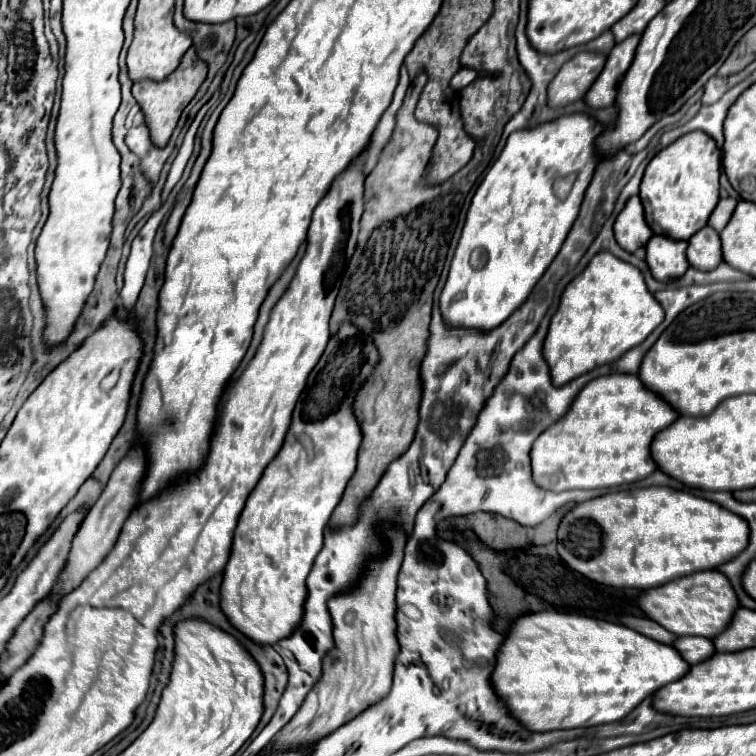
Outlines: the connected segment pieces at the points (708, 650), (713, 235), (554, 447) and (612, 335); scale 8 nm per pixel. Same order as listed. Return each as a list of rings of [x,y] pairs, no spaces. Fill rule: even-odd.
[[[680,636],[674,648],[682,654],[682,658],[690,664],[700,664],[700,660],[708,660],[716,652],[714,642],[702,636]]]
[[[710,226],[696,232],[696,236],[692,236],[692,240],[688,240],[686,256],[688,256],[688,262],[692,268],[700,268],[702,272],[716,268],[716,264],[720,264],[724,260],[718,232],[712,230]]]
[[[610,374],[590,380],[576,396],[564,420],[552,424],[538,436],[532,446],[532,474],[534,482],[552,492],[564,492],[574,488],[612,488],[630,484],[650,476],[658,464],[652,458],[650,444],[654,436],[668,428],[680,414],[666,404],[666,400],[644,386],[636,374]]]
[[[598,252],[590,260],[586,270],[566,286],[560,306],[558,306],[556,314],[552,316],[550,330],[544,340],[544,358],[550,366],[552,384],[556,388],[564,386],[564,384],[572,382],[576,376],[582,376],[598,366],[604,366],[604,364],[610,364],[610,362],[622,358],[630,348],[644,342],[648,338],[648,334],[662,324],[662,320],[664,320],[664,310],[660,308],[658,300],[646,288],[646,282],[644,282],[644,276],[640,274],[640,270],[628,262],[618,260],[610,252]]]

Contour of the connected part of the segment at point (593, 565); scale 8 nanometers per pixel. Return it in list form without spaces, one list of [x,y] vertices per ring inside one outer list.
[[[648,486],[612,492],[600,498],[578,504],[570,510],[558,526],[558,554],[572,568],[586,578],[614,586],[614,588],[652,588],[674,578],[688,576],[700,570],[714,570],[734,560],[750,542],[750,528],[742,516],[728,512],[724,506],[672,490],[668,486]]]

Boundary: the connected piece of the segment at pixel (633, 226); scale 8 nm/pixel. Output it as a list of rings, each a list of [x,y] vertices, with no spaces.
[[[632,196],[626,202],[626,208],[618,214],[614,224],[614,234],[618,244],[626,252],[636,252],[638,248],[646,246],[646,242],[652,238],[652,230],[644,220],[642,200],[638,196]]]

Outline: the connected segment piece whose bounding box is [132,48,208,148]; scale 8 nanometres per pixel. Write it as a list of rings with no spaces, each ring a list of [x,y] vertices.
[[[190,48],[182,62],[180,68],[174,70],[166,80],[162,82],[152,82],[152,80],[140,80],[132,86],[132,96],[136,98],[140,112],[144,114],[144,124],[148,124],[148,130],[152,132],[152,142],[156,142],[158,148],[164,148],[178,124],[178,118],[182,114],[182,110],[188,106],[188,102],[194,98],[194,94],[198,92],[200,84],[206,78],[206,64],[196,56],[194,48]]]

